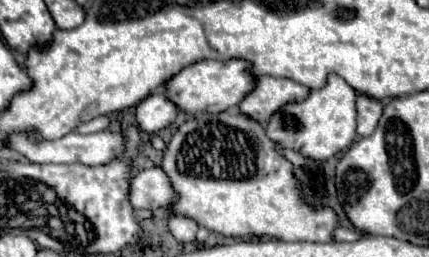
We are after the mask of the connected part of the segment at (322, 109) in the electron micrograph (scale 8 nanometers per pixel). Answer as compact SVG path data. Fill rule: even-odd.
M331 74L325 88L311 90L309 98L295 104L285 104L267 124L267 134L281 148L291 148L311 160L329 160L331 156L347 150L355 140L357 112L355 90L337 74Z

